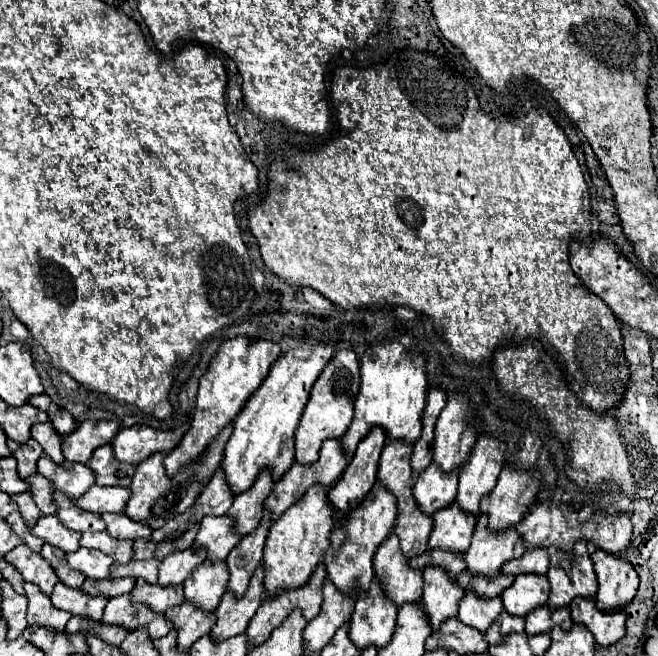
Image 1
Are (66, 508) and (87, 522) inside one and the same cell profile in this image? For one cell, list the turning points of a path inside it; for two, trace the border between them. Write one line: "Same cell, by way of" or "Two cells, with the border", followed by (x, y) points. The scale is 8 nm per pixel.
Same cell, by way of (75, 517)

